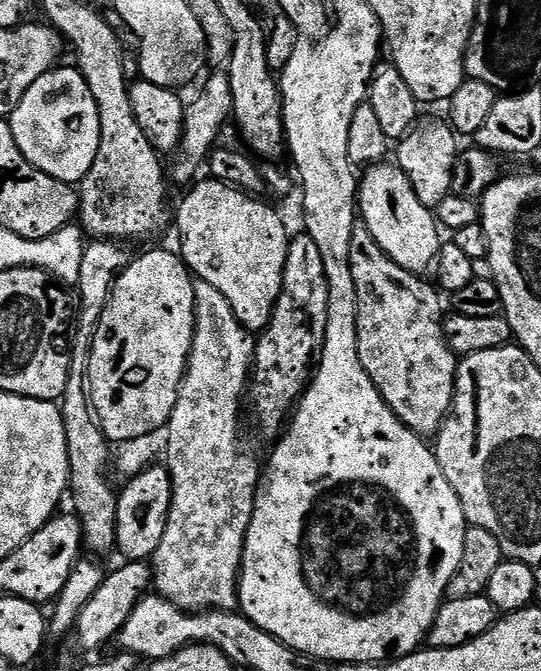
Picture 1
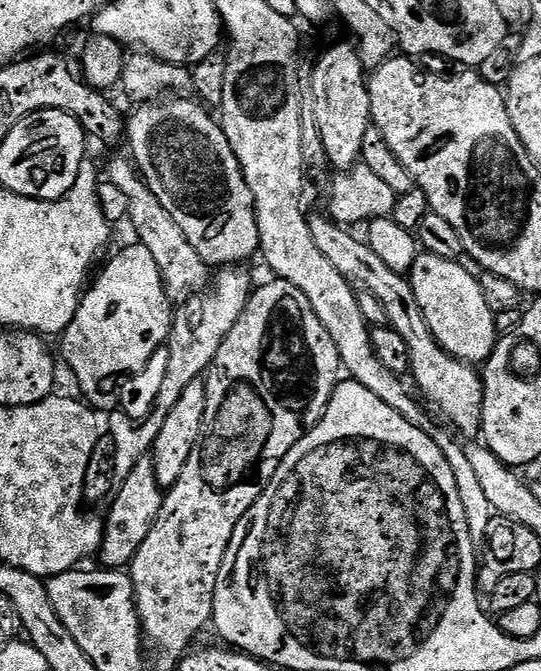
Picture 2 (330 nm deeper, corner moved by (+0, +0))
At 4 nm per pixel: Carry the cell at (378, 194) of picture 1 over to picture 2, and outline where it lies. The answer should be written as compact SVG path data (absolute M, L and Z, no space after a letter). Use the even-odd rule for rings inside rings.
M421 251L412 267L410 279L414 298L418 298L418 306L422 306L424 321L430 326L434 339L449 354L473 366L483 365L492 357L492 349L498 339L496 318L490 306L486 306L486 298L482 298L477 277L466 274L457 261Z

